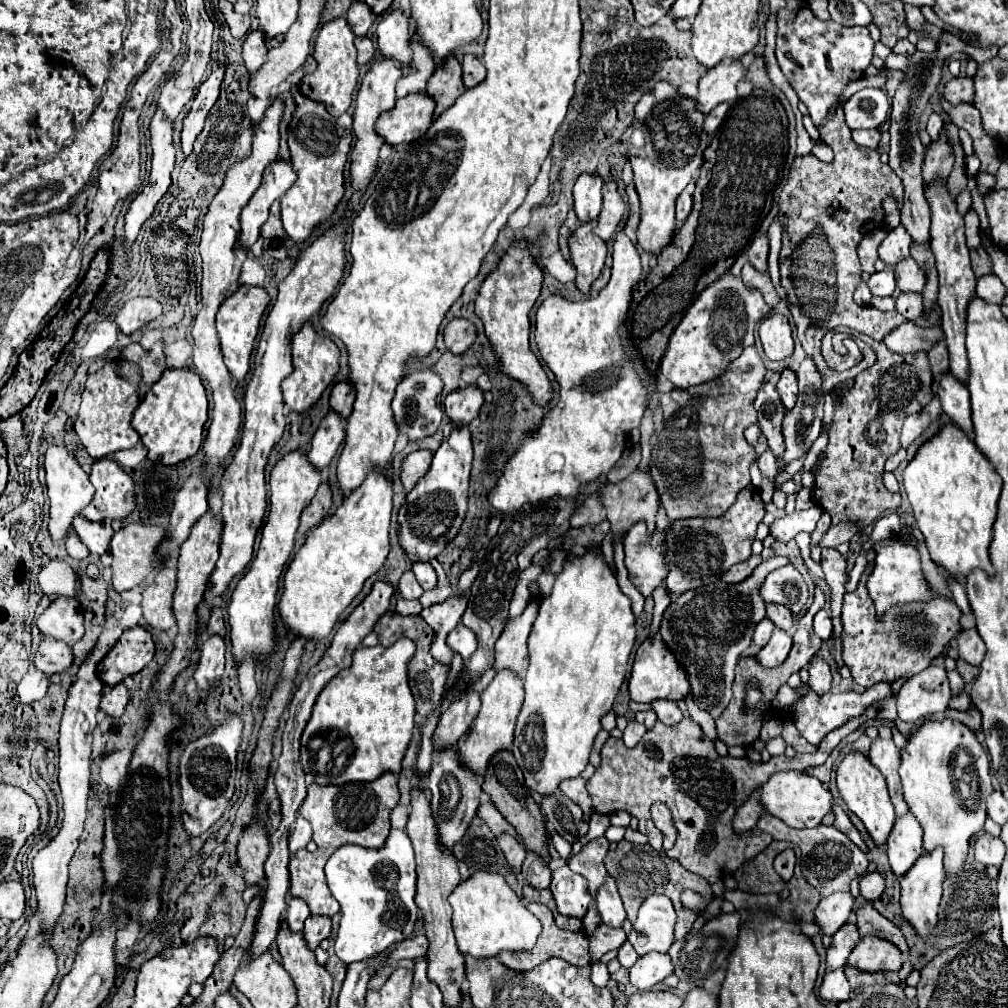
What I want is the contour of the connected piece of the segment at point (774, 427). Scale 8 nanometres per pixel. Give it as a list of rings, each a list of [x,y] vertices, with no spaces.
[[[768,381],[760,387],[754,407],[758,411],[758,425],[762,429],[762,435],[766,437],[768,447],[776,455],[778,463],[782,463],[784,439],[782,439],[780,429],[782,429],[782,419],[786,415],[786,409],[782,407],[782,401],[780,401],[780,395],[778,395],[774,383]]]

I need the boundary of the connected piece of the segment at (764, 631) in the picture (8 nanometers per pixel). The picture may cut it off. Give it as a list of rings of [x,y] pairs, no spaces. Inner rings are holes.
[[[764,617],[764,619],[756,625],[756,629],[754,629],[754,643],[756,643],[758,647],[764,647],[764,645],[770,641],[772,631],[774,631],[774,623],[770,623],[770,619]]]

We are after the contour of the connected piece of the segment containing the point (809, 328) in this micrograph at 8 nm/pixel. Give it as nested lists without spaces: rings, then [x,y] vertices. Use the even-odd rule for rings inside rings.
[[[838,107],[836,115],[822,125],[822,139],[834,151],[832,163],[822,163],[818,157],[796,157],[790,169],[790,179],[780,193],[780,221],[784,225],[780,251],[780,279],[788,291],[788,307],[798,327],[798,339],[808,357],[818,363],[824,377],[824,393],[838,383],[856,377],[850,371],[830,371],[820,353],[820,341],[830,329],[846,325],[874,340],[882,341],[892,329],[906,323],[896,309],[880,311],[870,305],[856,305],[852,293],[862,281],[856,247],[868,233],[868,225],[884,225],[882,201],[886,195],[904,197],[898,175],[880,161],[878,149],[868,149],[852,141],[850,127],[844,121],[844,111]]]

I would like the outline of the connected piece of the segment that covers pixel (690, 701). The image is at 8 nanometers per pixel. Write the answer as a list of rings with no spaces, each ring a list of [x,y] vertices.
[[[690,692],[685,699],[687,709],[691,718],[700,725],[704,733],[710,739],[712,739],[713,741],[718,739],[715,720],[708,712],[701,710],[696,704],[695,700],[696,695],[694,695],[692,692]]]

